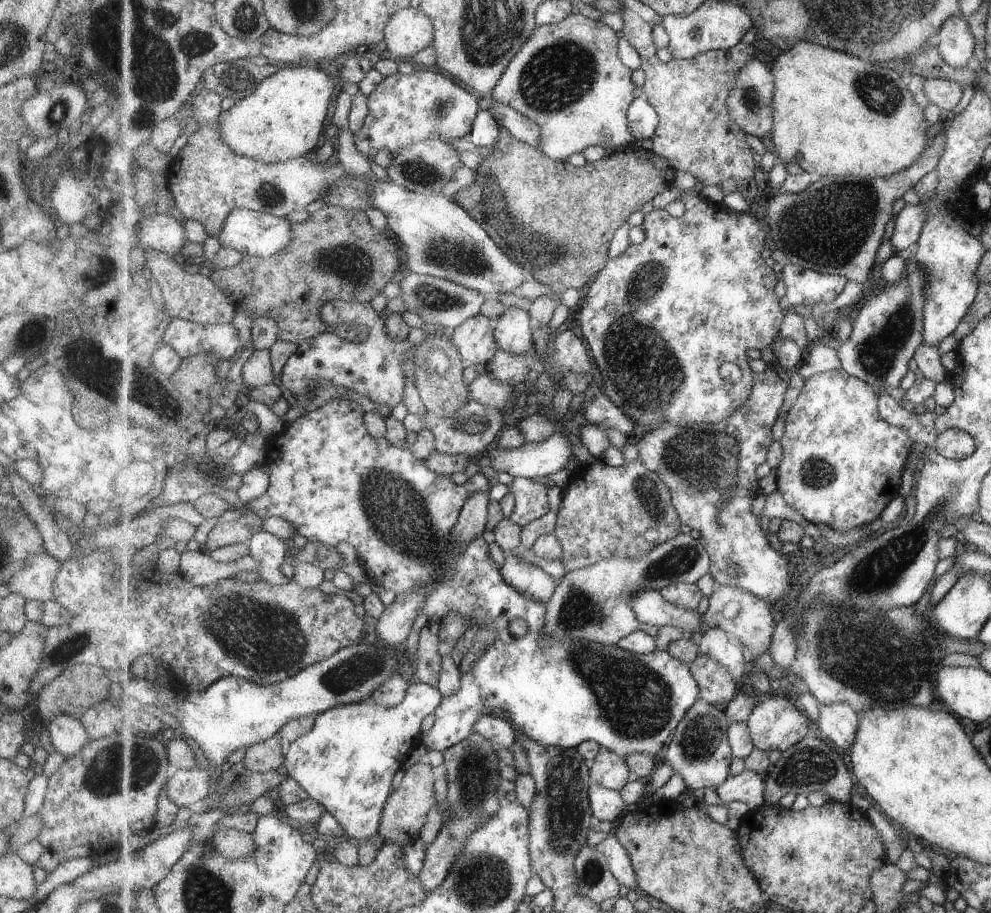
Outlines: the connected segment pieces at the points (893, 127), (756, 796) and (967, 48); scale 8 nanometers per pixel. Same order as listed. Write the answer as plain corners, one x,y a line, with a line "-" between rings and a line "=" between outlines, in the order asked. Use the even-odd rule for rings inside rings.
798,42
789,52
780,52
775,59
772,67
775,76
775,128
771,132
771,139
776,147
778,156
782,162
787,164
799,164
803,171
816,172
821,176
860,176
863,178
889,178
895,176
897,172
905,172
907,168
911,168
917,160
923,158
923,152
929,148
929,126
925,122
925,114
923,108
914,98
907,84
903,83
899,72
893,70
885,70
883,66
875,66
875,64
867,64
861,58
855,58
851,54
845,52
837,52
832,48
810,42
=
744,769
739,775
730,776
717,792
725,807
735,801
750,804
752,809
761,808
765,804
766,782
763,774
757,774
751,770
=
961,16
947,20
936,37
943,60
953,68
967,68
975,50
975,41
968,19

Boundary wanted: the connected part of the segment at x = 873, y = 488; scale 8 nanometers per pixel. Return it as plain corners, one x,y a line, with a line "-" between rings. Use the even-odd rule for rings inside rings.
831,370
823,374
816,374
807,379
805,390
801,392
801,396
797,398
797,402
789,409
784,422
784,435
780,439
783,448
782,460
777,468
772,471
771,484
777,488
778,492
784,497
784,500
805,520
819,526
828,525
837,532
848,532
853,528
866,528
875,519
879,520
881,512
889,506
889,502
899,495
901,488
901,476
903,470
907,467
907,461
911,456
911,448
913,448
914,437
911,436
905,428
899,428
886,420
880,415
879,401
882,394
875,393
875,387
863,380
859,380
856,376
843,370

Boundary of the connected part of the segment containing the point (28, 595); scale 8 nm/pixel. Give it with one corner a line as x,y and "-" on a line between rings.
45,553
33,554
25,560
19,572
11,574
11,578
5,582
5,588
25,600
49,601
51,583
60,568
61,562
57,562
57,558

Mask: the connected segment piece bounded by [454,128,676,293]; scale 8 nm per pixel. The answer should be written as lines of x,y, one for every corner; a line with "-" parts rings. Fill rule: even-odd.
505,128
494,146
493,154
476,170
475,182
459,189
454,199
486,228
511,260
532,274
532,279
558,293
569,288
578,291
594,281
610,259
609,245
615,231
627,222
631,214
640,212
647,202
652,202
657,194
671,188
675,180
676,169
671,166
670,160
654,153
643,143
629,144
609,157
591,161
582,167
553,160
546,152
517,140

